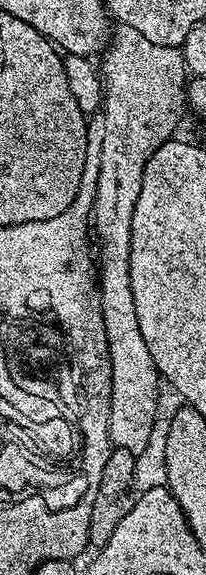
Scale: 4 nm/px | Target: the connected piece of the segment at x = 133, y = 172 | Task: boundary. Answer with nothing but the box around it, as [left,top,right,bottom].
[91,24,187,454]

